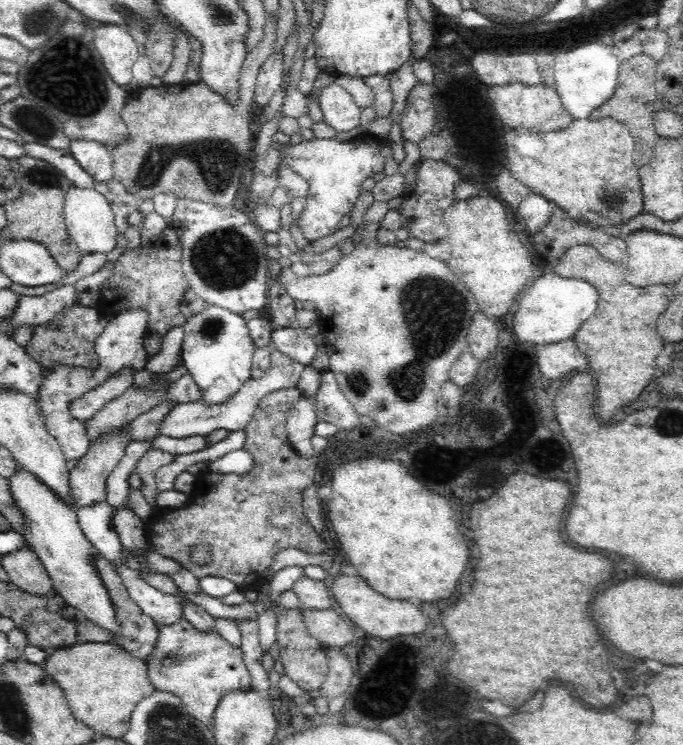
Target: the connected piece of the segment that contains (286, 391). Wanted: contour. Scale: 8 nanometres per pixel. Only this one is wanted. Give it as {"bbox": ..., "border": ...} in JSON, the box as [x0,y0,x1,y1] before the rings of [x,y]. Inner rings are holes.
{"bbox":[145,387,326,591],"border":[[[296,387],[278,389],[265,396],[258,404],[252,420],[245,428],[246,444],[244,448],[254,457],[256,468],[252,474],[220,474],[210,472],[210,482],[202,490],[197,488],[191,493],[187,506],[176,509],[156,510],[145,523],[146,534],[150,548],[160,556],[171,558],[194,576],[218,576],[231,580],[238,588],[252,591],[254,587],[263,582],[269,573],[274,557],[286,548],[296,548],[306,554],[320,554],[326,550],[326,543],[314,531],[310,521],[303,511],[303,491],[314,484],[316,464],[318,458],[298,457],[288,441],[286,430],[286,417],[290,409],[301,399]],[[197,544],[210,547],[210,562],[198,566],[191,560],[191,550]]]}

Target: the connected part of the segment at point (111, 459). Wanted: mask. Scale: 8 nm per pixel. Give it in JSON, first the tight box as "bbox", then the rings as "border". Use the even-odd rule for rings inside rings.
{"bbox":[69,423,132,508],"border":[[[130,423],[124,424],[122,428],[114,428],[110,432],[104,432],[96,440],[92,440],[86,454],[77,461],[77,465],[70,471],[69,479],[72,501],[74,501],[76,508],[90,506],[90,504],[107,499],[106,481],[110,473],[116,468],[118,462],[120,462],[120,459],[124,456],[125,448],[132,442],[128,432]]]}

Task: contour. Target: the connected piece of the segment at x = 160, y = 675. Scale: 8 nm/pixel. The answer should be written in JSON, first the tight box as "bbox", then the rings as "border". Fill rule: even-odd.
{"bbox":[145,616,251,727],"border":[[[183,616],[174,624],[158,627],[158,638],[145,658],[155,691],[170,692],[181,698],[188,714],[206,727],[213,727],[213,713],[227,691],[251,687],[251,674],[243,661],[242,647],[230,644],[215,630],[202,632]]]}

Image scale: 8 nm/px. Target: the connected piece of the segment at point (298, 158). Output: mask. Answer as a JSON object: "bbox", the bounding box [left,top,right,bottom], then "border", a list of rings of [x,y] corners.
{"bbox":[282,132,385,243],"border":[[[368,132],[367,140],[350,140],[340,141],[338,138],[318,138],[314,137],[311,140],[294,141],[288,144],[287,147],[282,150],[283,154],[282,163],[292,172],[300,175],[300,178],[304,179],[308,183],[308,190],[304,192],[304,208],[302,213],[299,215],[298,227],[304,238],[312,243],[323,236],[328,236],[337,231],[338,223],[342,220],[345,215],[350,216],[358,195],[361,192],[360,184],[364,182],[365,178],[383,172],[385,165],[385,159],[381,154],[381,142],[372,140],[370,137],[371,133]]]}

